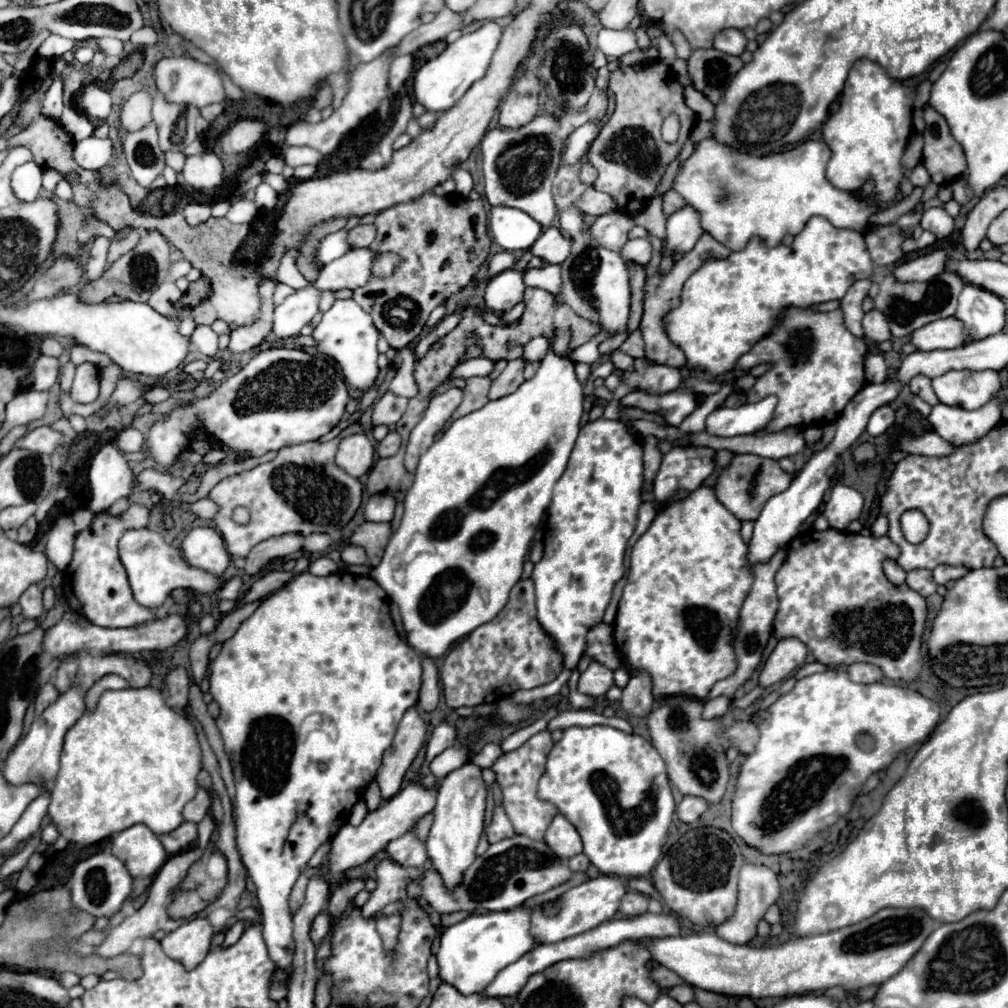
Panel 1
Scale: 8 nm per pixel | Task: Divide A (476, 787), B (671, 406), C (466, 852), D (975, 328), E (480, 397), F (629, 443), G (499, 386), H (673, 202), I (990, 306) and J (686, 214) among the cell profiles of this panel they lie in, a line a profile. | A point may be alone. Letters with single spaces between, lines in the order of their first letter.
A C
B
D I
E
F
G
H
J

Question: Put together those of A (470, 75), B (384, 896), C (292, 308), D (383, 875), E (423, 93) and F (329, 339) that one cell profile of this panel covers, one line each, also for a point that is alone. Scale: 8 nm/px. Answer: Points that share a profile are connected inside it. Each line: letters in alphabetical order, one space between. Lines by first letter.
A E
B D
C
F

